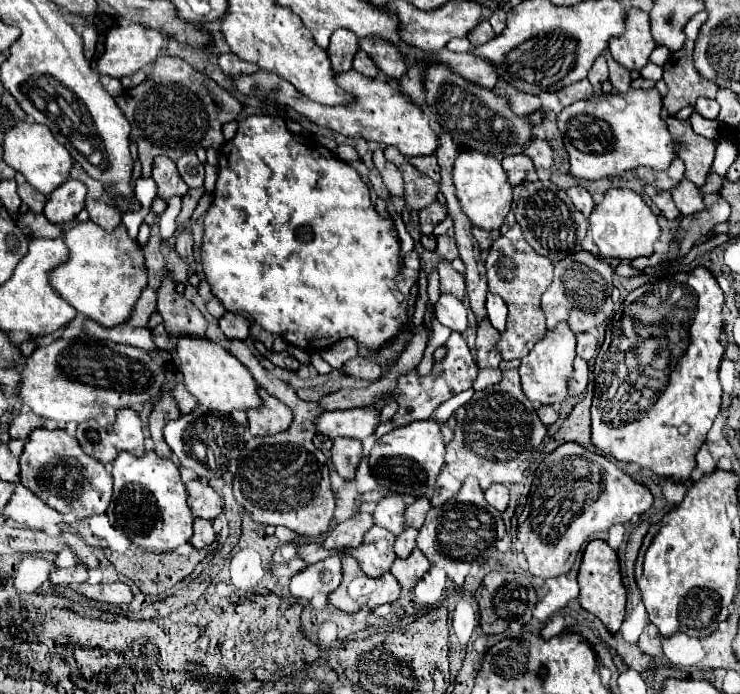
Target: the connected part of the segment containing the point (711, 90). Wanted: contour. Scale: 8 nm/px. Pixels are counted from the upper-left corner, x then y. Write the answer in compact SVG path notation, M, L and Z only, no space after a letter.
M685 41L679 51L669 55L669 61L663 65L663 79L669 87L669 93L663 99L663 105L675 115L681 107L695 105L699 97L713 99L717 85L709 79L703 79L693 67L693 41Z

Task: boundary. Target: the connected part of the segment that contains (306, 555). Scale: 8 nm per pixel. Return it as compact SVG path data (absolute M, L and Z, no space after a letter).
M303 543L303 545L297 545L297 553L307 565L311 565L311 563L325 559L327 555L333 555L335 551L325 551L325 549L321 549L319 543Z

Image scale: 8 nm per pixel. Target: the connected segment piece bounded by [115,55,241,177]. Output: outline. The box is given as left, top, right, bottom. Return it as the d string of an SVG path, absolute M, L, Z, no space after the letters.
M157 57L155 69L149 71L147 79L131 89L125 89L115 103L121 107L127 119L133 121L131 143L139 149L141 177L151 177L151 161L157 155L165 155L177 161L185 153L197 149L219 147L225 139L221 133L223 123L239 117L241 103L219 87L213 79L193 69L179 57Z

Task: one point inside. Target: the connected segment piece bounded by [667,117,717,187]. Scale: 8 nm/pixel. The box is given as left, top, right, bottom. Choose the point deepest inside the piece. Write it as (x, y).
(697, 152)

